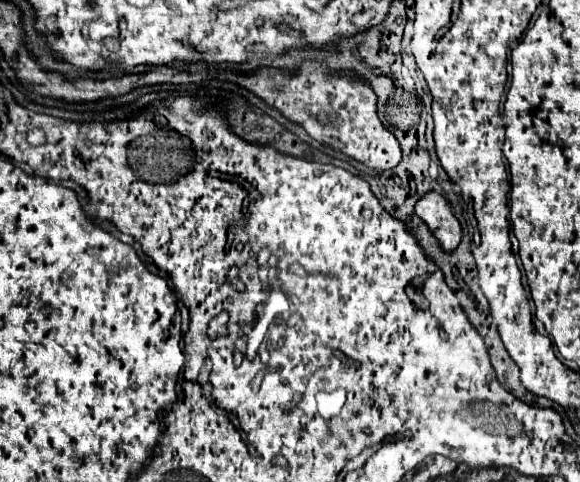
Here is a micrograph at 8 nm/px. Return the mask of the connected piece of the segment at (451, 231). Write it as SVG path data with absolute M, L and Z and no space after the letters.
M434 191L424 195L416 203L416 215L428 225L430 233L438 237L446 253L452 253L458 247L462 239L462 229L444 195L438 195Z

